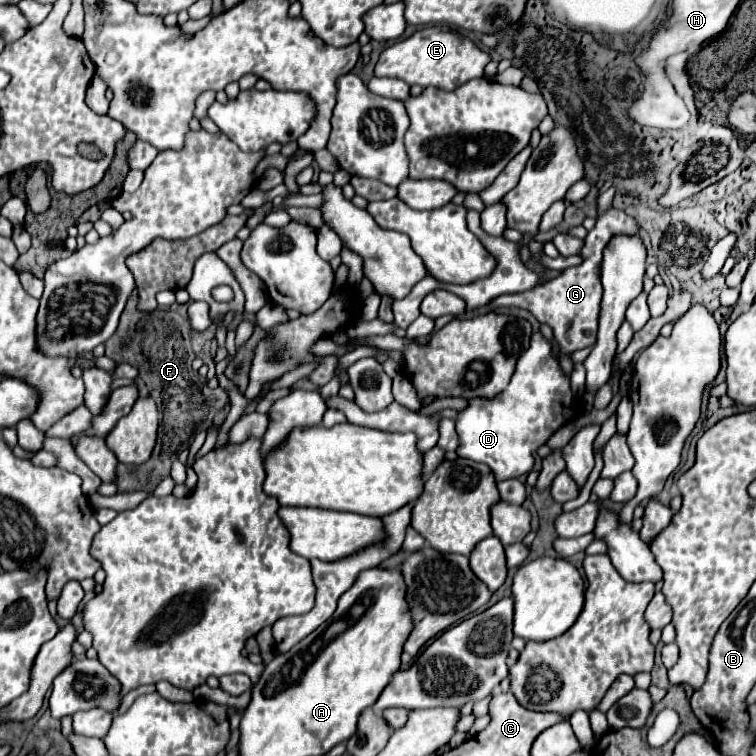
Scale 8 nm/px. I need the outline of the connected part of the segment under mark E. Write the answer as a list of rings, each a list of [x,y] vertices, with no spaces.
[[[434,25],[416,31],[412,37],[398,41],[380,53],[380,59],[374,67],[376,77],[398,77],[408,85],[420,87],[438,87],[438,89],[456,89],[462,83],[482,77],[490,55],[478,49],[472,39],[450,31],[446,25]]]

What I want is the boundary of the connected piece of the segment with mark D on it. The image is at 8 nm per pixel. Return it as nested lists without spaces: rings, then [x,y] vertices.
[[[536,331],[530,347],[516,363],[510,385],[494,399],[468,399],[468,407],[458,411],[456,433],[460,445],[456,453],[458,457],[486,463],[498,481],[518,479],[520,475],[532,471],[538,447],[542,447],[562,425],[576,419],[578,409],[580,407],[576,405],[570,389],[570,377],[562,373],[558,357],[552,351],[552,343]]]

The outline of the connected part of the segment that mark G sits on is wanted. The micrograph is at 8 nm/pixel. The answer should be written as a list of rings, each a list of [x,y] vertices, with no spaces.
[[[608,189],[596,201],[598,221],[596,221],[596,227],[592,231],[588,231],[588,235],[584,237],[584,245],[578,253],[582,257],[580,265],[564,269],[558,277],[550,279],[548,283],[544,283],[540,287],[534,287],[534,289],[524,291],[524,293],[500,295],[489,305],[479,307],[473,311],[466,311],[458,315],[457,318],[471,319],[498,307],[522,307],[522,309],[528,309],[540,323],[548,323],[552,327],[554,339],[560,347],[562,361],[566,365],[570,361],[572,351],[592,347],[594,345],[594,335],[596,335],[596,329],[598,329],[598,307],[600,307],[600,299],[602,299],[602,283],[600,283],[602,251],[612,237],[616,237],[616,235],[638,235],[638,231],[640,231],[638,223],[630,215],[612,207],[612,195],[614,195],[614,191]]]

